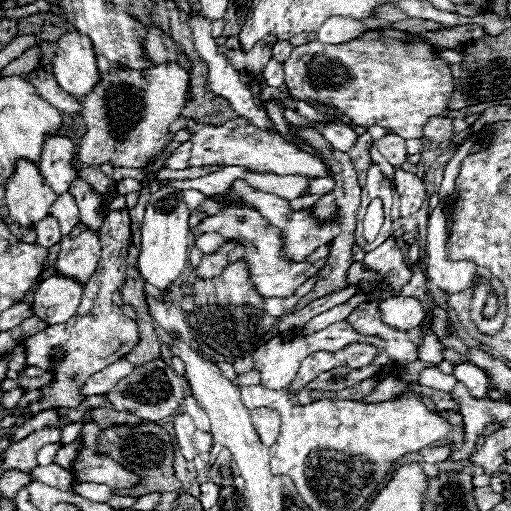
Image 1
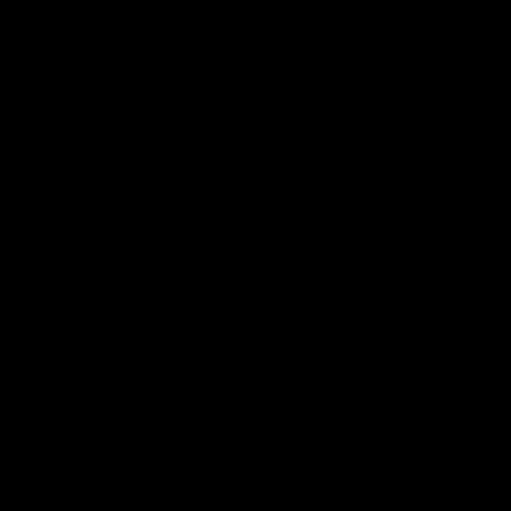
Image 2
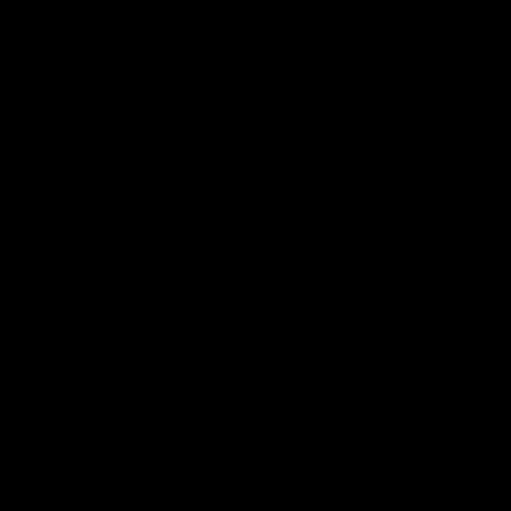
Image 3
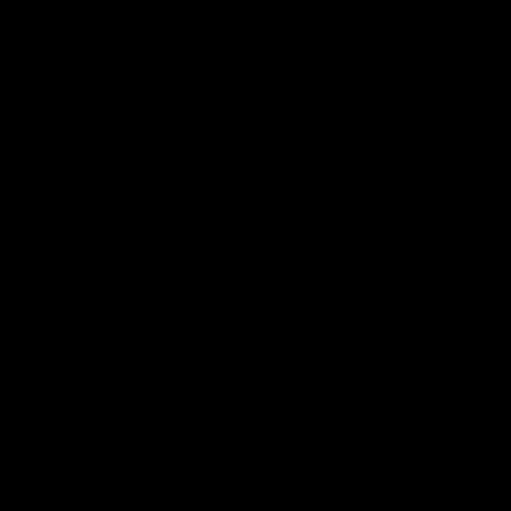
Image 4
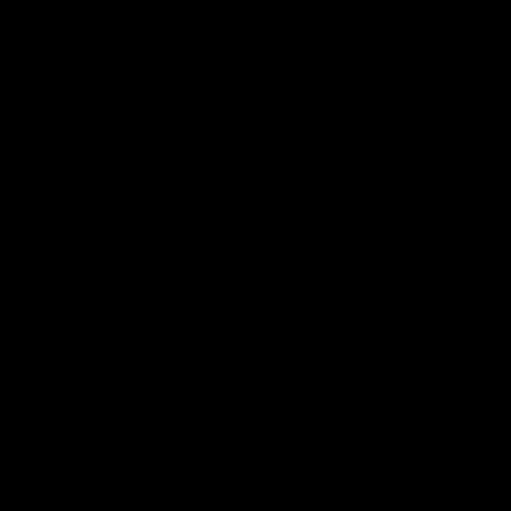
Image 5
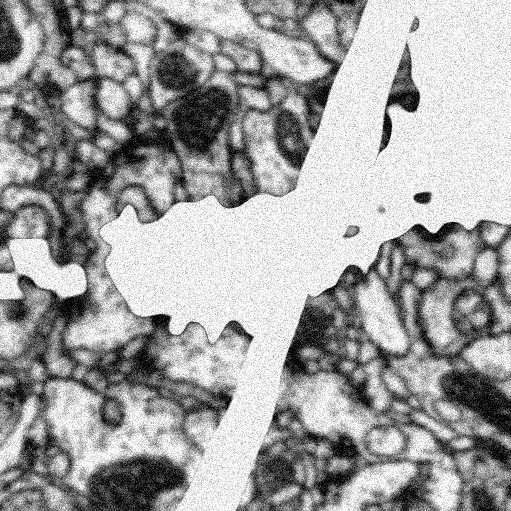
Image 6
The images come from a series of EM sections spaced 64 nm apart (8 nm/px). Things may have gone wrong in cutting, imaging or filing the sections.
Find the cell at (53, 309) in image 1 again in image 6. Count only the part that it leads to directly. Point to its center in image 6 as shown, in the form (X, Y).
(493, 357)

